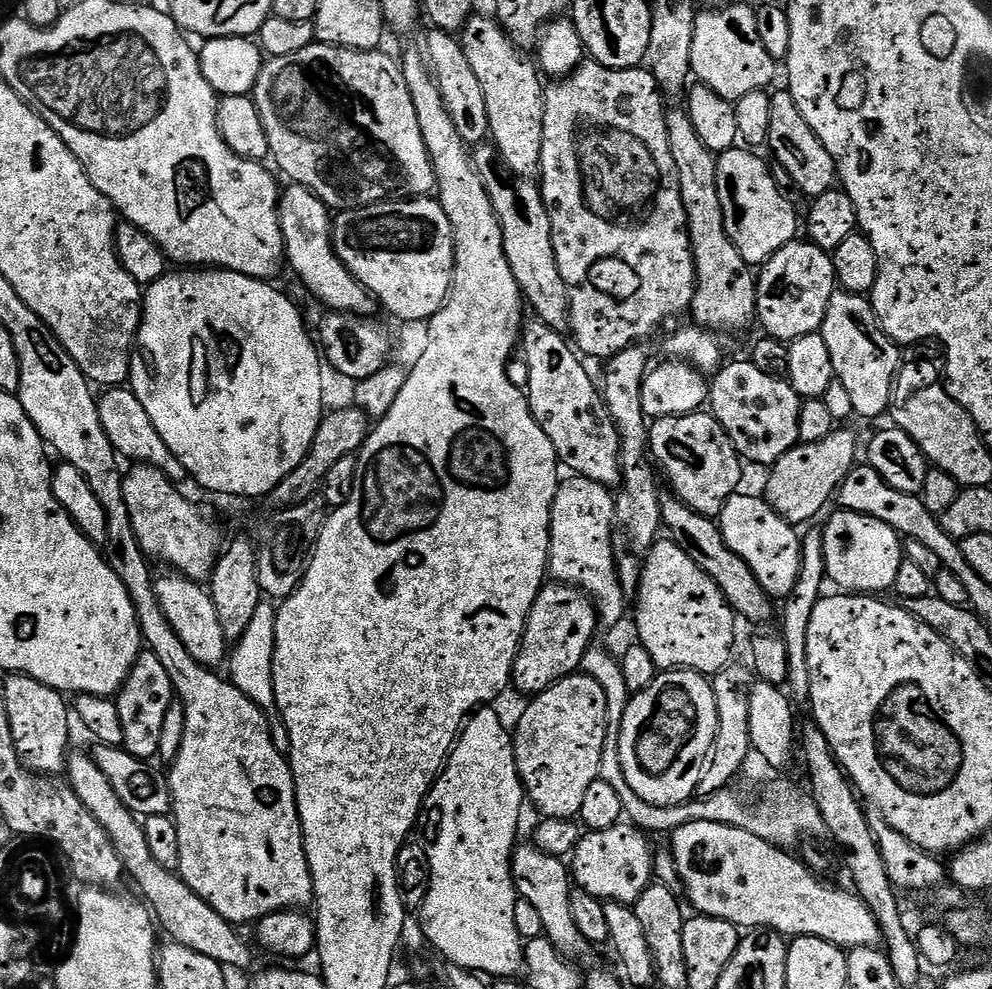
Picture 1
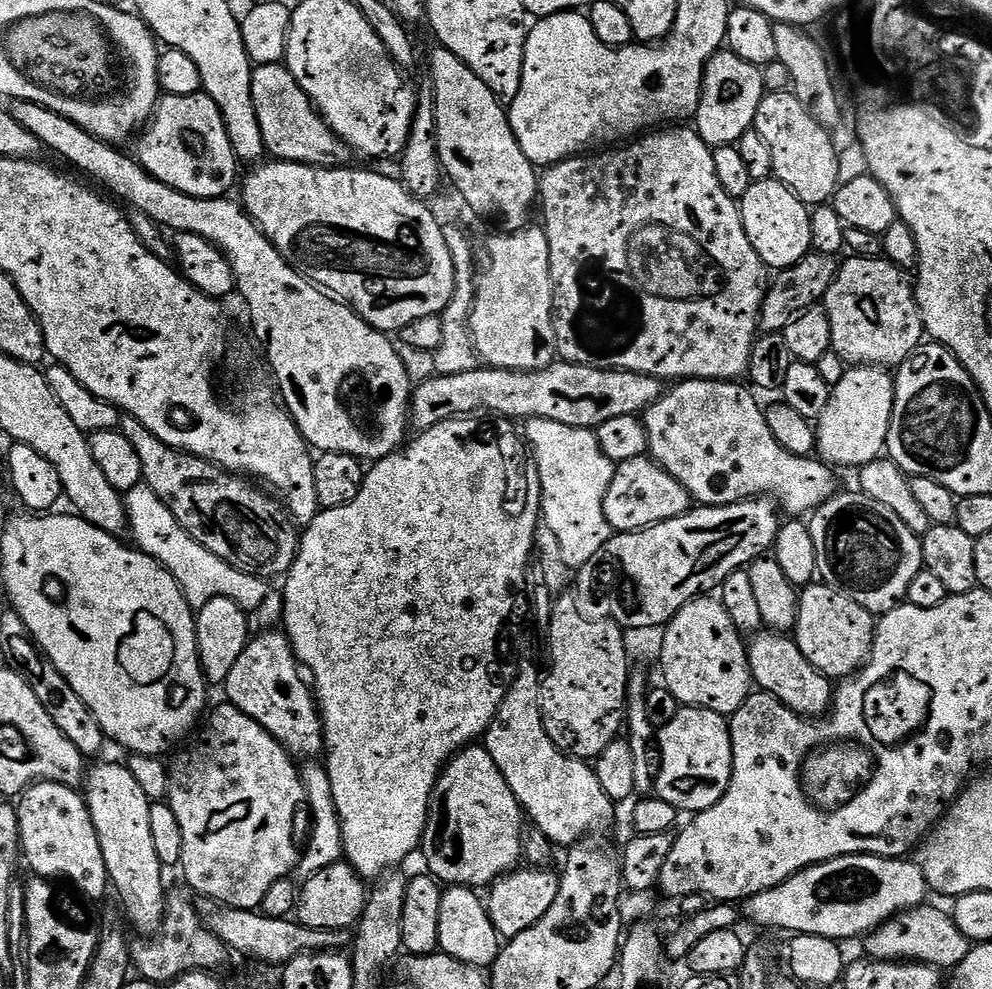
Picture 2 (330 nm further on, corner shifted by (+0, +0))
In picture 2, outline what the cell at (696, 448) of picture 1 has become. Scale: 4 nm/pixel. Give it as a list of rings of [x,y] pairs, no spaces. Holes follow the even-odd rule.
[[[647,455],[623,460],[615,467],[616,473],[604,500],[605,517],[609,520],[613,533],[638,532],[652,524],[678,518],[693,507],[694,501],[688,491]]]

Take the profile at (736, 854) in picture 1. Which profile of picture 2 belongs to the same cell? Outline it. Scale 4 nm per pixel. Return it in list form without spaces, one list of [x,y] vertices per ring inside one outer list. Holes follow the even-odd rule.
[[[928,907],[911,908],[909,912],[900,912],[885,924],[879,924],[863,941],[864,948],[868,951],[865,953],[875,960],[921,962],[932,964],[941,970],[955,969],[966,958],[970,942],[960,933],[947,911],[939,912],[936,908]]]

